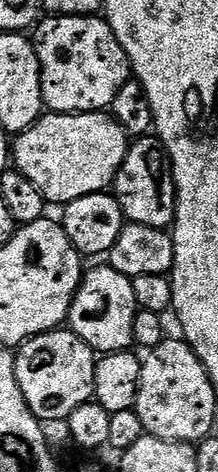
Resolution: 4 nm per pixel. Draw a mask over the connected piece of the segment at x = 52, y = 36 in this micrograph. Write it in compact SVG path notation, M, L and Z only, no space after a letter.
M45 17L35 27L34 41L40 61L44 105L53 114L107 111L114 96L118 96L118 88L130 81L126 52L103 17Z

